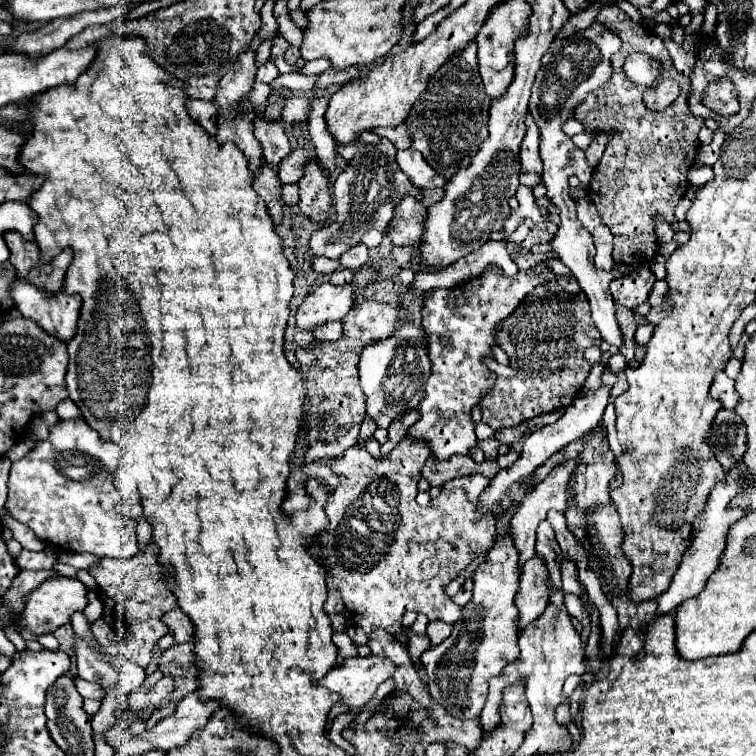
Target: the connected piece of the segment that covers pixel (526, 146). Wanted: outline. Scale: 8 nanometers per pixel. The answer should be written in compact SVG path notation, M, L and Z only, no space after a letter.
M528 114L526 118L526 136L520 146L520 162L524 172L536 172L542 174L542 160L538 156L538 142L540 142L540 132L538 126L534 124L532 116Z

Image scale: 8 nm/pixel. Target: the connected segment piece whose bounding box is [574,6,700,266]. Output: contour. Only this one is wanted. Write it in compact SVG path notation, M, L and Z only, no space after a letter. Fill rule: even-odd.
M604 8L596 20L602 20L606 26L610 26L610 30L618 32L622 38L622 48L618 54L614 54L612 60L614 80L610 80L606 88L600 88L598 92L586 96L574 114L576 120L586 126L588 134L614 132L606 144L602 160L594 168L588 196L604 224L614 234L614 260L626 266L648 264L658 254L658 236L654 232L656 222L676 222L674 208L690 186L686 176L696 162L696 152L700 146L696 126L698 120L688 112L686 106L690 80L674 68L664 42L650 28L632 22L620 8ZM634 50L646 50L648 54L662 60L662 64L666 64L662 76L668 76L680 84L680 98L668 106L668 110L648 110L648 106L642 102L644 90L624 76L622 64Z

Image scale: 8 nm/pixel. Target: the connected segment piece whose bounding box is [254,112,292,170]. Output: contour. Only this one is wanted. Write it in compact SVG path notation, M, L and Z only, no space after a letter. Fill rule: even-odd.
M258 112L254 118L254 136L258 138L258 142L262 144L262 154L264 160L276 170L278 162L290 154L290 142L288 136L282 128L282 124L278 120L270 122L266 120L264 112Z

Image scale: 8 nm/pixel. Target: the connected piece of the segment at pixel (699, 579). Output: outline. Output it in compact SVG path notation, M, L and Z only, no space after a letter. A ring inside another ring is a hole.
M736 466L730 472L726 472L724 480L720 480L716 484L716 488L710 492L710 500L706 502L706 510L702 512L702 516L698 516L698 520L694 520L696 522L694 524L694 528L696 528L694 530L694 536L688 542L686 552L682 554L682 560L680 560L680 564L678 564L674 576L672 576L670 588L664 590L662 594L658 594L654 598L656 604L658 604L658 614L668 614L670 610L676 610L684 600L694 598L694 596L698 596L704 590L710 574L718 566L718 560L720 560L722 550L726 548L726 532L730 530L730 526L736 520L740 520L744 516L742 510L728 510L726 508L728 502L740 492L740 486L738 484L740 484L740 480L738 480L738 466Z

